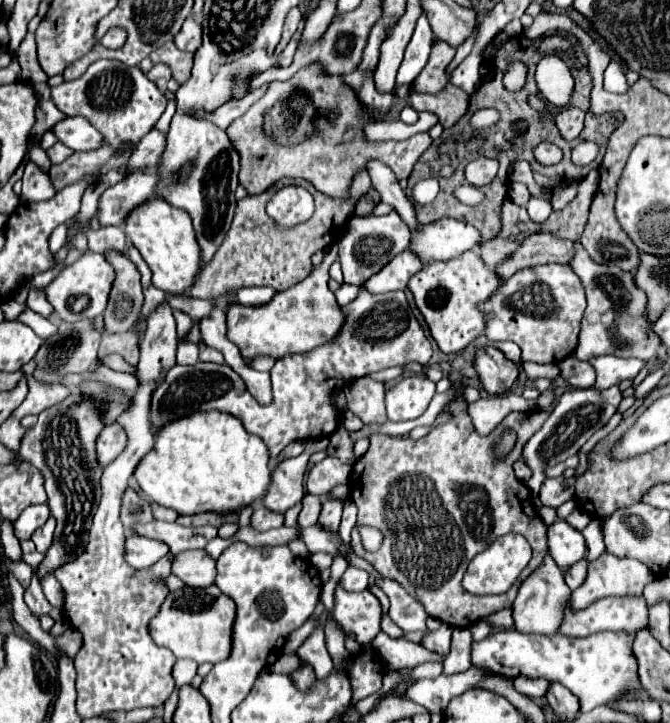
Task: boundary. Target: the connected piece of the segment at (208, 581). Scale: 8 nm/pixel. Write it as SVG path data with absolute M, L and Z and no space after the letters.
M205 550L183 552L175 556L173 574L179 576L187 586L199 586L199 588L211 586L217 576L215 560L207 556Z

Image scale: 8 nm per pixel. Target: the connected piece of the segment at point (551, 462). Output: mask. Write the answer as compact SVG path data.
M571 388L569 392L565 392L557 406L553 408L549 420L541 426L539 432L535 432L535 436L531 436L521 452L521 458L525 460L525 464L531 468L531 478L527 482L529 490L533 496L539 494L539 488L543 484L545 476L545 466L555 466L563 460L567 460L569 456L577 454L581 450L581 446L593 436L593 432L597 432L601 426L605 426L609 422L609 418L615 414L617 406L621 402L621 390L615 388L607 388L607 390L595 390L595 388Z

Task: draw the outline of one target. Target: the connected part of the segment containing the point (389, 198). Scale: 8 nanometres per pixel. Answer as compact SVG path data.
M371 160L367 166L369 166L369 176L373 180L373 186L381 194L381 200L387 202L387 204L391 204L395 208L395 212L403 218L403 222L409 226L409 230L415 232L417 226L419 226L415 206L405 196L405 190L399 186L399 182L393 176L393 172L385 164L379 164L377 160Z

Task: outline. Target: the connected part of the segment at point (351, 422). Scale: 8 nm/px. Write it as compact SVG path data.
M347 410L347 412L343 414L343 418L341 418L341 426L343 426L343 428L347 428L349 432L353 432L353 430L359 430L359 428L363 426L363 422L361 422L361 418L359 418L359 416L355 416L353 412L349 412L349 410Z

